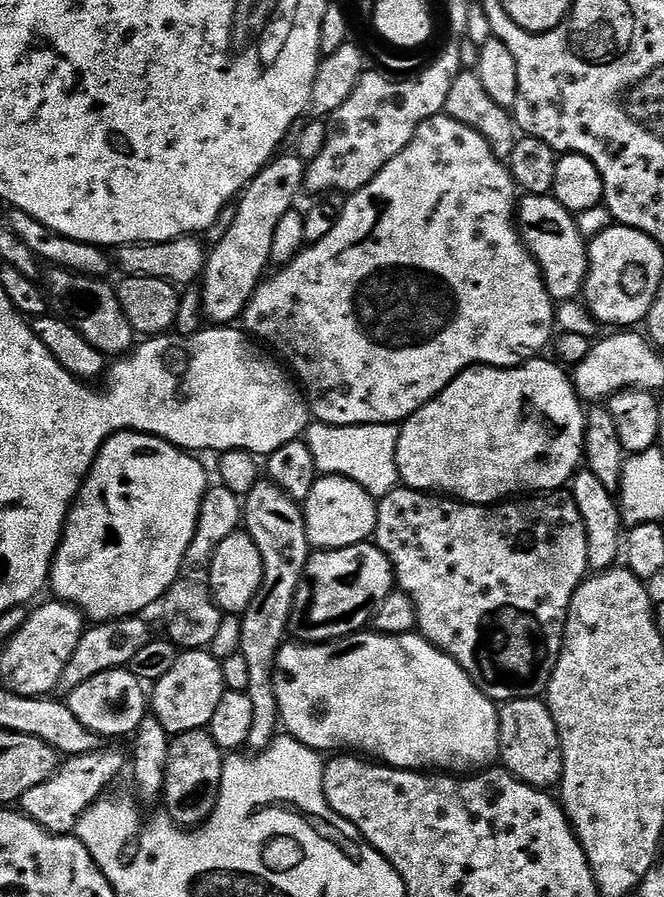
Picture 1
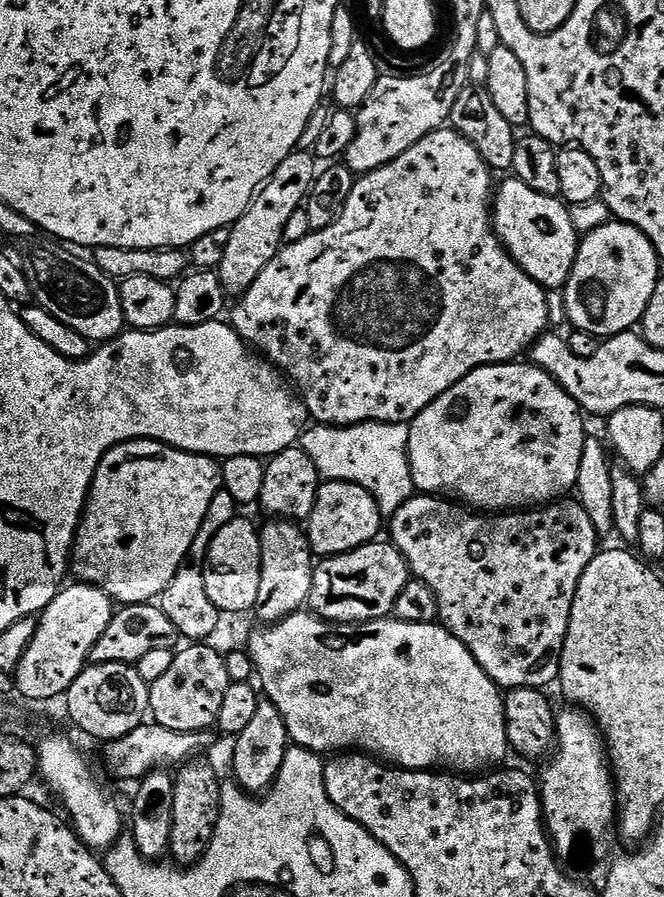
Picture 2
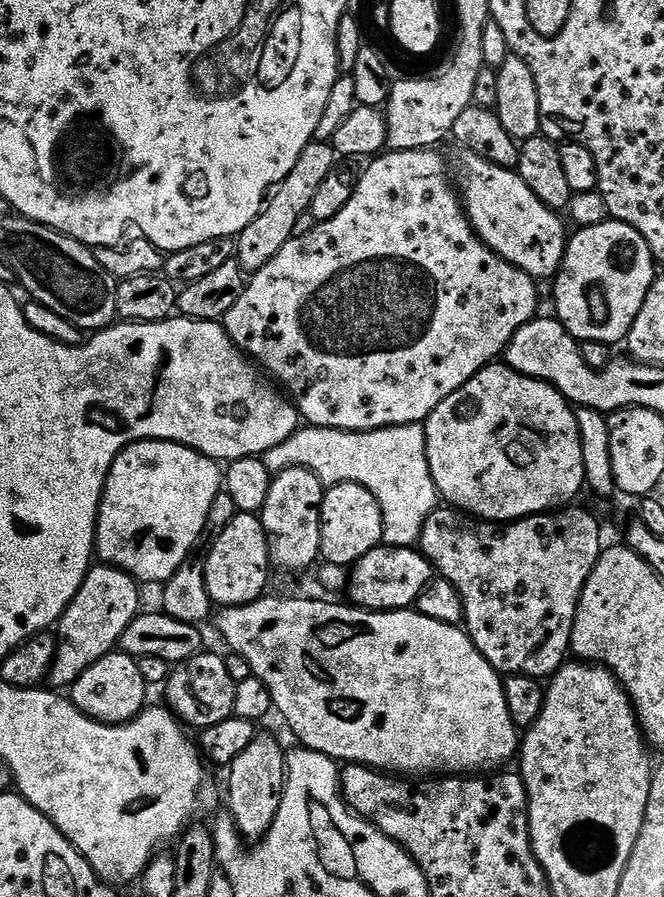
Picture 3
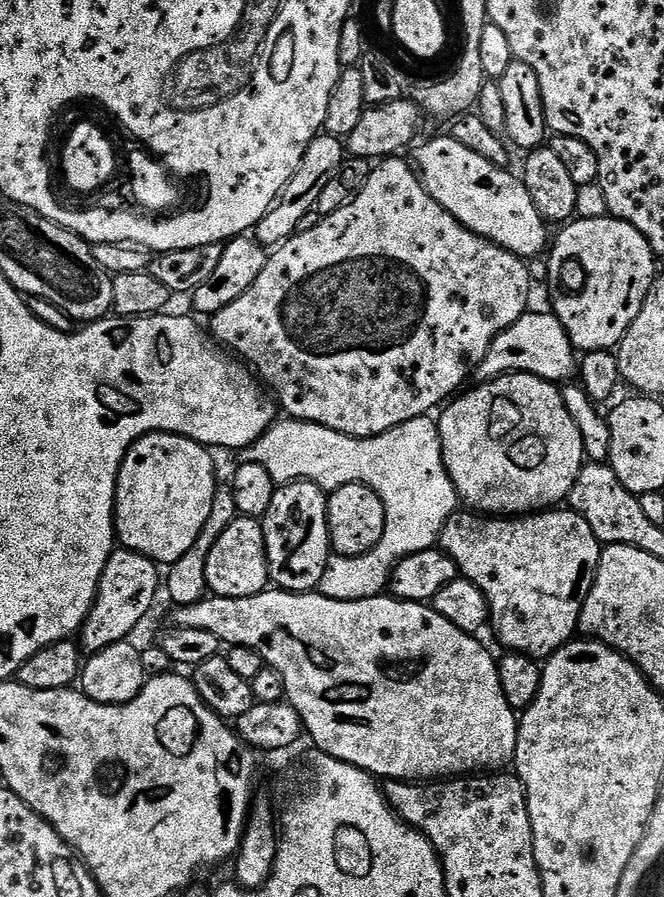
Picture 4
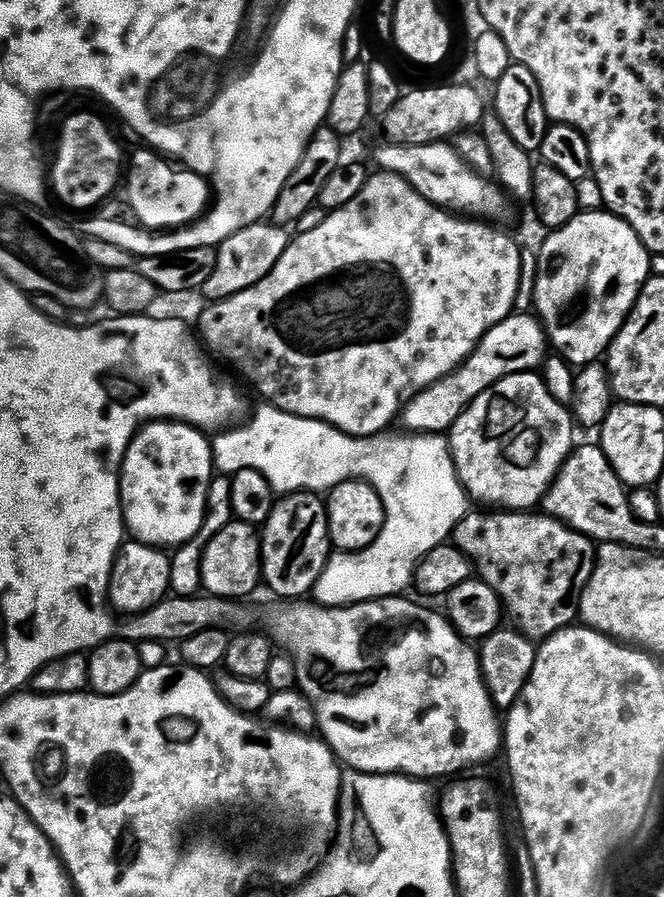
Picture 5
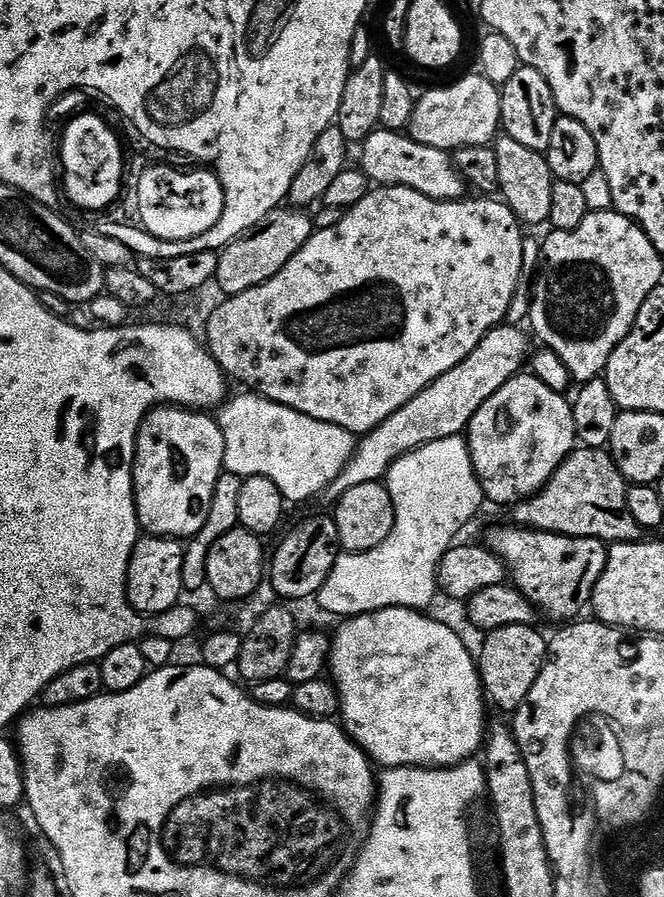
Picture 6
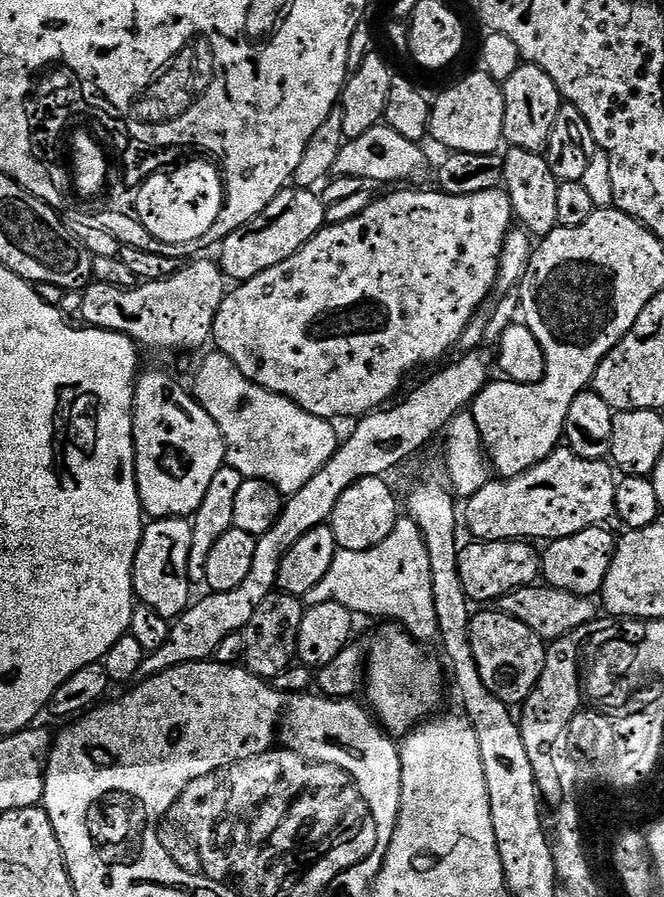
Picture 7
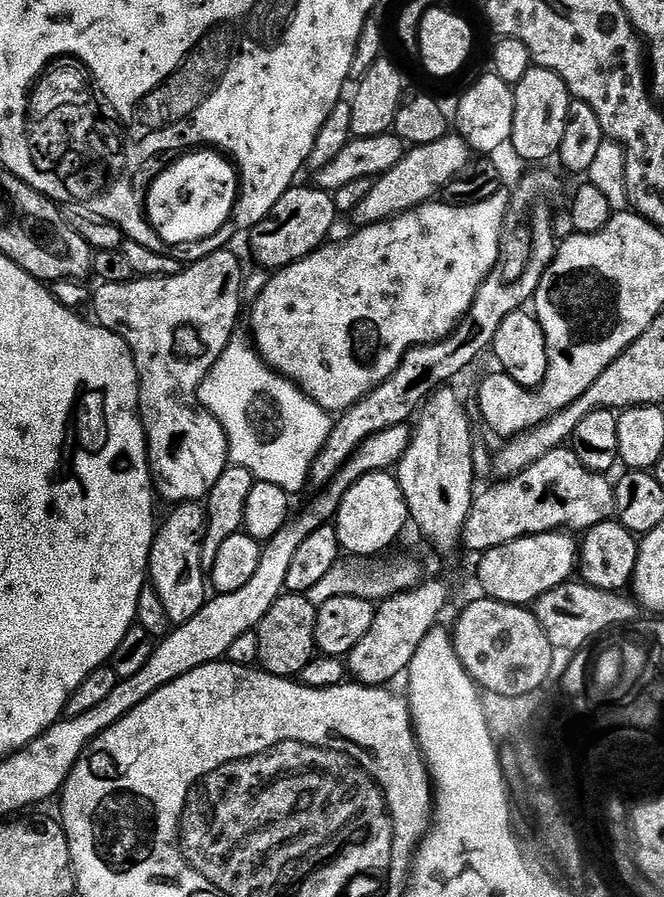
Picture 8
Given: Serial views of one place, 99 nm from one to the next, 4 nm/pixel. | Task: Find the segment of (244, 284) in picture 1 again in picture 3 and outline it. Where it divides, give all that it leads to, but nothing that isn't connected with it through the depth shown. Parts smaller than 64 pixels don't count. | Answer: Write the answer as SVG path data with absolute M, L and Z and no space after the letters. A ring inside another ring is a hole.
M313 142L306 146L306 150L302 150L294 170L290 170L284 181L271 189L259 214L253 218L250 226L246 226L235 237L235 259L245 273L255 274L262 270L262 266L266 266L266 262L270 262L270 258L274 258L274 254L278 254L278 250L282 250L282 246L286 246L286 242L292 239L298 218L302 218L302 214L311 209L314 194L318 186L322 186L322 178L330 174L336 163L338 157L331 143Z

